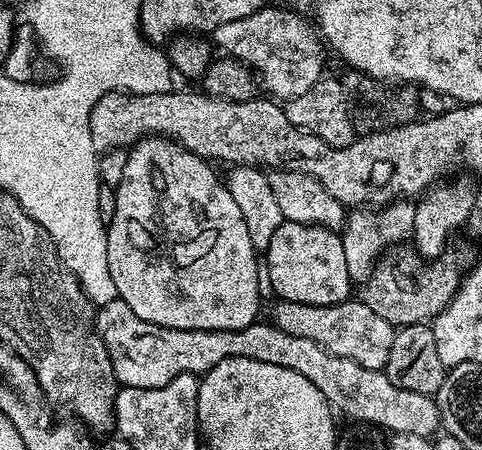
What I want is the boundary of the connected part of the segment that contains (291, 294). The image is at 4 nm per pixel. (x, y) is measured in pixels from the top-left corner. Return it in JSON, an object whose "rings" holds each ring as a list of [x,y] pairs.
{"rings":[[[285,221],[268,244],[266,256],[266,277],[272,280],[272,289],[279,300],[306,305],[340,305],[349,300],[351,293],[348,292],[354,288],[354,282],[346,265],[344,238],[337,230]]]}

